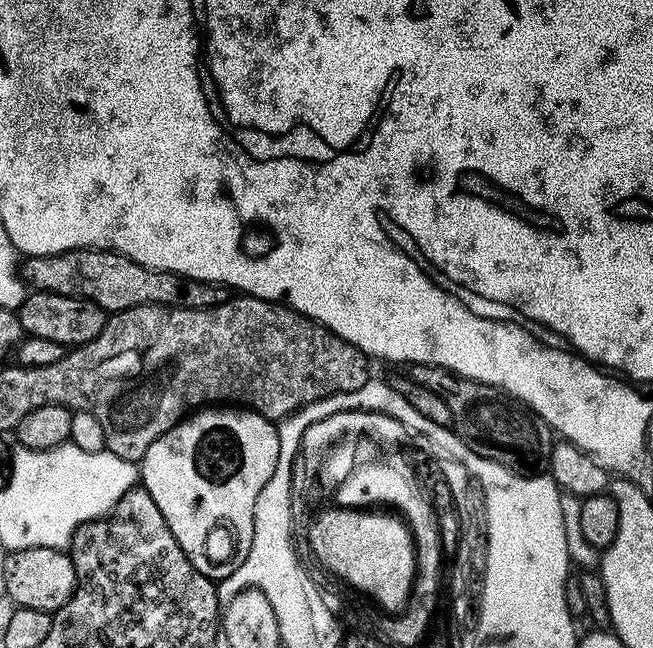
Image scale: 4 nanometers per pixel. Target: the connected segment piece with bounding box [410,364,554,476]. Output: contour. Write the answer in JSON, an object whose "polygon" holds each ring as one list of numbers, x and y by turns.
{"polygon":[[413,364,410,372,413,384,434,390,434,394,438,394,438,398,450,406,455,431,460,433,460,439,470,446,470,450,521,476,539,476,548,468,554,433,548,423,531,408,524,407,519,400,494,386,467,380,464,376,456,376,450,370,433,364]]}

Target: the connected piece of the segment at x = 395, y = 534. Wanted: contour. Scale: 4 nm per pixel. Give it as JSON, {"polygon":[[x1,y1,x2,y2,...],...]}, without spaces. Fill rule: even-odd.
{"polygon":[[382,506,382,510,362,510,358,507,347,507,348,524,328,524,322,532,322,556,328,560,336,560,336,572,340,575,341,585,349,584,361,597,382,602,392,598,392,595,400,596,400,601,394,598,388,600,389,613,412,610,406,598,416,588,416,574,422,574,420,559,416,556,416,547,420,544,418,536,412,536,407,523,388,513,390,506]]}

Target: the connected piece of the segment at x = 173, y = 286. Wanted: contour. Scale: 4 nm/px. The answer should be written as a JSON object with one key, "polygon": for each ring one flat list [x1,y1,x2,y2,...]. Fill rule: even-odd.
{"polygon":[[75,248,49,256,27,257,22,264,22,276,33,289,89,300,109,314,143,304,165,304,167,308,213,308,230,299,229,289,222,284,191,280,173,272,159,272,117,252,99,248]]}

